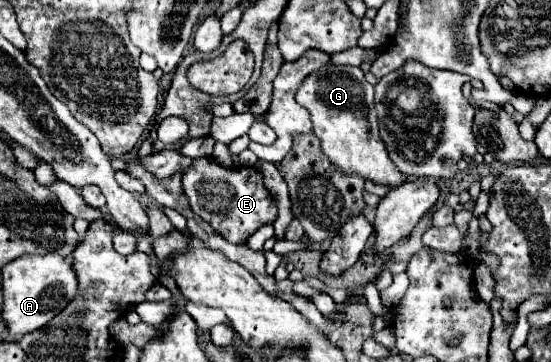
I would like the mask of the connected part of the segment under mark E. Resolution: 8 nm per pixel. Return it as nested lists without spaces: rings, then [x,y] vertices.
[[[196,158],[196,166],[182,176],[182,190],[190,208],[230,244],[246,244],[252,232],[276,220],[278,208],[254,166],[224,168],[214,158]]]

